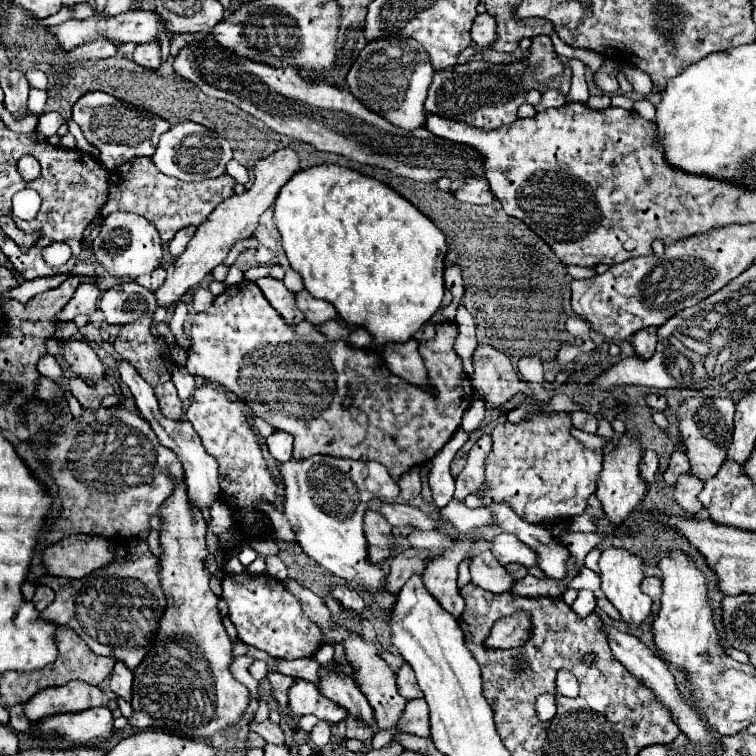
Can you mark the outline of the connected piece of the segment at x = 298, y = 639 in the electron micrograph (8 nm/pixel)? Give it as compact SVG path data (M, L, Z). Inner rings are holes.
M225 573L221 579L223 599L229 605L229 619L239 631L239 639L251 647L267 651L275 659L311 657L323 643L319 627L301 611L299 601L274 578L251 573Z

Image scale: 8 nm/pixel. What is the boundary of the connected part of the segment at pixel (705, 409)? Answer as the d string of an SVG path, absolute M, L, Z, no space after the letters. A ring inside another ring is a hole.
M695 395L695 397L681 401L677 409L679 437L685 447L685 455L689 457L691 473L699 477L701 481L707 481L709 477L713 477L727 457L727 447L733 435L733 415L735 415L735 403L731 397L707 399L703 395Z

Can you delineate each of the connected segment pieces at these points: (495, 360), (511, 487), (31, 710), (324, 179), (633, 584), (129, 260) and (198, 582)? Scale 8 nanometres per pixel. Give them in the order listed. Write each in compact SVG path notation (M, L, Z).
M481 345L473 353L473 365L475 371L469 377L471 387L475 399L487 403L487 407L501 409L517 393L523 393L526 397L534 396L528 385L521 383L513 365L507 357L503 357L501 351Z
M533 411L529 417L521 419L519 423L499 423L491 431L493 447L485 459L485 505L491 503L507 503L521 519L539 525L545 519L557 517L557 519L571 519L573 515L581 515L587 507L587 499L591 493L595 493L595 479L601 471L601 459L603 451L587 449L579 439L571 435L573 423L571 415L565 411L559 413L547 413L547 411Z
M75 680L61 687L47 687L47 691L39 691L39 695L31 697L23 709L27 719L39 721L57 713L79 713L91 707L103 707L107 701L109 697L99 687Z
M339 165L311 167L295 173L283 185L273 207L285 255L291 269L301 275L305 289L315 299L333 303L345 323L371 333L375 351L387 343L409 341L441 307L445 295L445 235L387 185Z
M607 549L601 553L599 559L599 567L601 567L601 589L605 591L607 599L615 605L615 609L619 611L623 623L631 629L639 629L649 617L651 617L651 605L653 601L647 599L647 595L643 595L639 591L639 583L643 581L643 563L639 557L627 553L625 549Z
M111 213L103 219L101 233L93 241L95 247L95 259L113 275L125 277L125 275L143 275L151 273L161 265L161 237L159 231L141 215L137 213Z
M175 483L175 489L171 497L161 505L159 519L163 523L161 527L161 553L159 559L159 581L161 589L167 597L167 609L161 617L161 627L153 639L153 645L145 659L135 667L133 675L133 715L129 717L129 725L139 729L157 727L167 733L175 733L179 737L191 737L191 739L205 739L213 733L229 729L233 723L241 719L249 705L249 691L243 683L239 683L231 671L229 665L233 661L233 643L223 627L221 615L219 615L219 599L209 589L209 571L205 569L205 559L209 557L205 533L207 523L199 511L191 509L191 499L187 495L185 483Z

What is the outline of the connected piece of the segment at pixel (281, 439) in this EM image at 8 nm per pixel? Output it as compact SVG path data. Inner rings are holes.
M275 431L273 435L267 437L267 447L269 447L269 453L273 455L275 461L285 463L285 461L291 459L293 439L291 439L291 435L287 435L285 431Z

